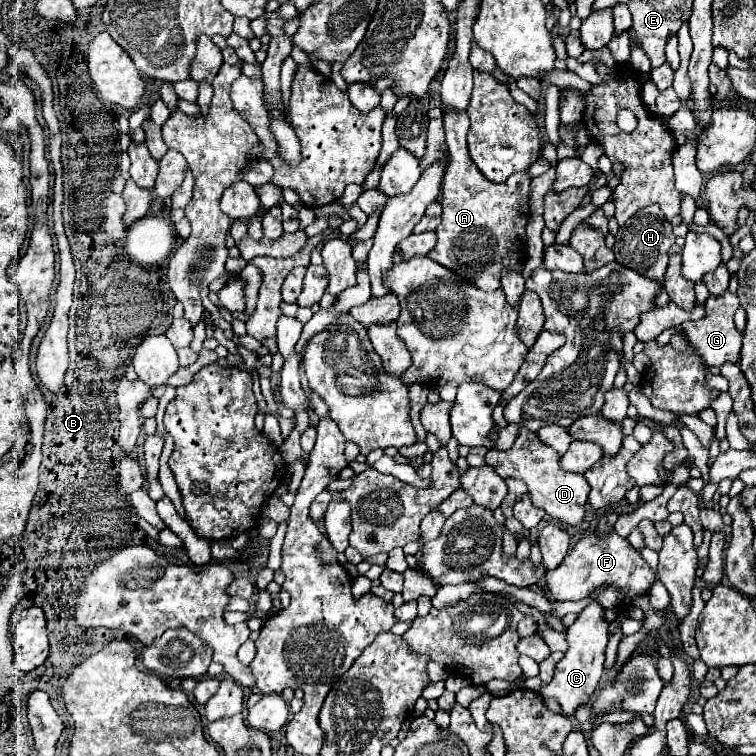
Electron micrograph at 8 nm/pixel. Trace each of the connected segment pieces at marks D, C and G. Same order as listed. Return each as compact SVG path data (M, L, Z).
M527 427L519 429L519 435L509 451L492 449L485 455L485 463L495 469L497 475L501 477L519 477L525 481L531 501L535 507L543 509L547 515L565 521L569 525L577 525L585 517L586 500L590 492L590 486L587 485L583 475L567 473L559 469L559 455L547 447L545 443L539 441L537 433L529 431Z
M591 601L575 619L573 625L565 629L565 639L569 643L563 659L555 667L553 681L547 683L547 687L541 689L543 697L555 697L563 709L565 715L573 715L573 711L589 703L593 699L593 693L599 689L599 681L603 677L603 661L605 661L605 647L609 639L609 623L605 621L605 609Z
M729 291L715 297L711 295L705 301L705 317L699 321L685 321L681 327L689 339L689 343L695 347L695 351L701 355L703 363L709 367L721 367L725 361L739 361L739 351L741 351L741 339L743 335L737 331L733 323L735 311L741 307L739 299L731 295Z

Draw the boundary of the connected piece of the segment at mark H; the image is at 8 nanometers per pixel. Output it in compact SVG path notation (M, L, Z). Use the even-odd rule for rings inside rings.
M649 205L643 207L641 211L637 211L627 223L625 227L621 227L615 235L615 261L621 265L627 265L629 269L635 269L639 273L647 273L647 277L655 277L659 281L663 281L665 277L665 269L669 263L667 251L671 249L671 245L675 243L675 235L673 235L673 227L671 223L663 217L663 211L659 209L659 205Z

